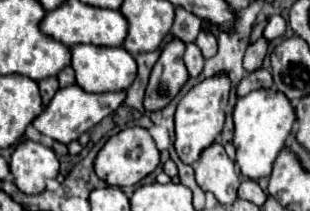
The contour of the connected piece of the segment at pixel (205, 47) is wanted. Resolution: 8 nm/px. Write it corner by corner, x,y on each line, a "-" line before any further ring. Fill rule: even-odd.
200,31
198,39
196,39
196,45
200,47
200,51
202,51
202,55
204,55
206,59
208,59
208,57
214,57
214,51
218,49
216,37
214,37
212,33
208,33
208,31

